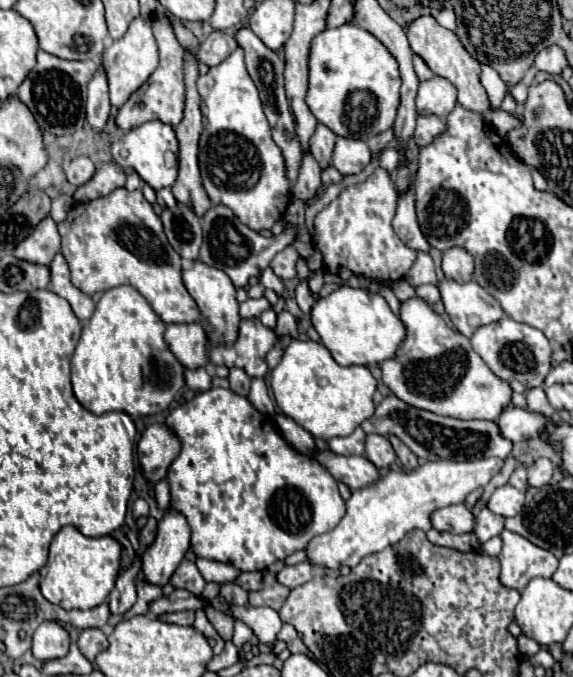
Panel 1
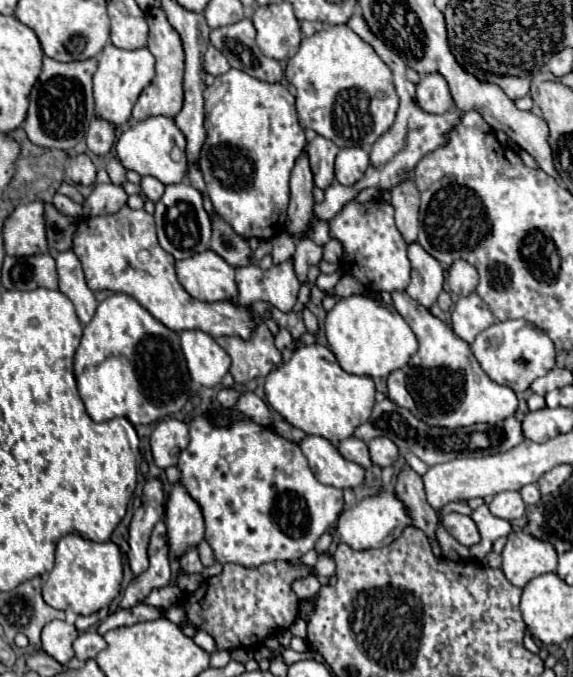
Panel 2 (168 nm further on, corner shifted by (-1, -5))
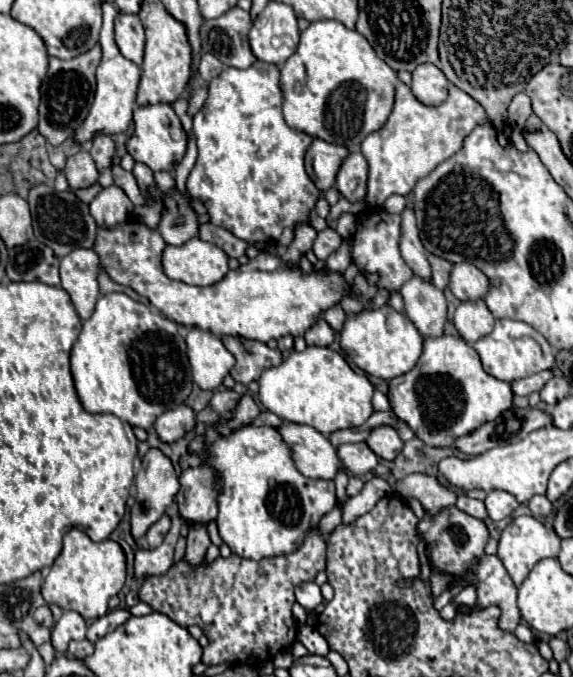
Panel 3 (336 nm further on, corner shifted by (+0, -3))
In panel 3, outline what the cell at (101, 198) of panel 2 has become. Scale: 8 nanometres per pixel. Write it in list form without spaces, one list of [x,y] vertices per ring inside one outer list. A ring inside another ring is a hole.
[[[118,186],[102,188],[100,194],[90,202],[90,216],[98,226],[114,226],[126,222],[134,212],[134,204]]]

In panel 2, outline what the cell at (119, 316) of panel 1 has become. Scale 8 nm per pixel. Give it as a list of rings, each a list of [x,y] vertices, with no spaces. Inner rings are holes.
[[[113,294],[105,298],[99,304],[93,320],[83,328],[81,344],[75,352],[75,380],[87,414],[95,422],[105,422],[121,416],[127,418],[133,426],[151,424],[179,412],[189,400],[189,374],[179,346],[179,334],[155,320],[129,294]]]

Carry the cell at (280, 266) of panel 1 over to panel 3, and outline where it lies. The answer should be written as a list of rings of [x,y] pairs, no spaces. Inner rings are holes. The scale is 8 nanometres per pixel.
[[[326,228],[326,230],[318,232],[318,236],[316,236],[316,242],[314,242],[312,250],[314,250],[316,258],[326,260],[334,250],[338,250],[338,246],[340,246],[340,244],[342,244],[342,238],[336,234],[336,230]]]

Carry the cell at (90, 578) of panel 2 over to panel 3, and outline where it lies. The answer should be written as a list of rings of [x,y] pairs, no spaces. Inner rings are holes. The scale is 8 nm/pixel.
[[[72,528],[64,536],[64,548],[42,584],[42,596],[48,604],[58,604],[62,610],[74,610],[86,620],[96,620],[108,612],[108,600],[120,592],[124,580],[126,558],[120,544],[114,540],[92,542],[82,530]]]

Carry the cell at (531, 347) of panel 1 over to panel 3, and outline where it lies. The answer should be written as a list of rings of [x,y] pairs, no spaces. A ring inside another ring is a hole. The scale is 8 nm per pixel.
[[[506,318],[496,320],[494,330],[482,340],[474,342],[472,346],[480,354],[484,370],[502,382],[516,382],[520,378],[526,378],[542,370],[550,370],[554,366],[554,352],[550,344],[544,342],[534,332],[532,326],[528,326],[526,322],[518,322],[518,320],[506,320]]]

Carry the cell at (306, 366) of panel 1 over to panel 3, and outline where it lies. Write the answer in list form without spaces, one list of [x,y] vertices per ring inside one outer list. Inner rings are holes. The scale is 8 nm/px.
[[[308,346],[304,352],[290,352],[280,366],[262,372],[258,384],[258,396],[266,410],[278,414],[286,422],[312,426],[324,436],[336,430],[362,426],[374,412],[374,386],[368,376],[350,368],[350,364],[330,348]]]

